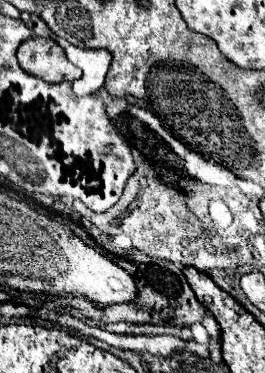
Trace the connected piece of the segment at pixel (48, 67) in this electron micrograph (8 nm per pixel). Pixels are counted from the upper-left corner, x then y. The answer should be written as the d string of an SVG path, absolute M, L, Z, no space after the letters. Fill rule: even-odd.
M32 37L18 47L18 63L20 67L46 81L46 83L62 83L80 79L80 69L74 67L64 51L52 41L44 37Z

